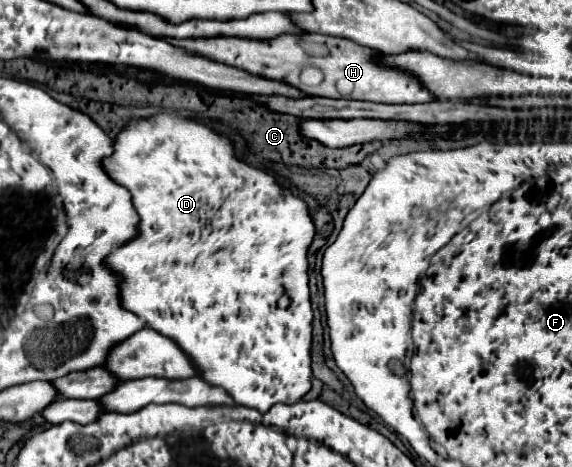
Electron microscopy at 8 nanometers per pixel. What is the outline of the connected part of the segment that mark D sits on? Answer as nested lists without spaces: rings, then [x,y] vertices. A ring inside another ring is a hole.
[[[163,113],[163,115],[151,117],[151,119],[131,121],[117,135],[115,153],[109,159],[105,159],[105,169],[109,169],[107,173],[109,173],[109,177],[113,177],[113,181],[117,181],[119,185],[123,185],[123,187],[127,187],[131,191],[133,207],[137,209],[137,213],[141,217],[139,237],[133,239],[131,243],[119,247],[113,255],[109,255],[105,259],[105,263],[115,273],[123,275],[121,303],[125,305],[125,309],[129,309],[131,313],[145,319],[145,323],[151,329],[155,329],[161,335],[173,339],[193,359],[193,363],[201,369],[201,379],[205,379],[211,385],[225,387],[227,393],[239,405],[253,407],[253,409],[259,409],[261,413],[265,413],[277,403],[297,403],[311,389],[311,367],[309,367],[311,365],[311,355],[309,355],[309,351],[311,351],[313,311],[311,311],[309,287],[307,287],[307,265],[303,265],[303,263],[305,263],[305,257],[307,257],[305,249],[309,249],[309,245],[313,241],[315,227],[313,227],[313,221],[309,217],[307,205],[299,197],[293,197],[291,191],[281,189],[275,183],[273,175],[265,173],[261,169],[249,167],[243,161],[237,161],[235,155],[233,155],[233,145],[231,145],[229,139],[217,135],[215,131],[211,131],[207,125],[203,125],[199,121],[179,117],[177,113]],[[281,295],[289,297],[289,305],[285,309],[279,309],[279,305],[277,305]]]

